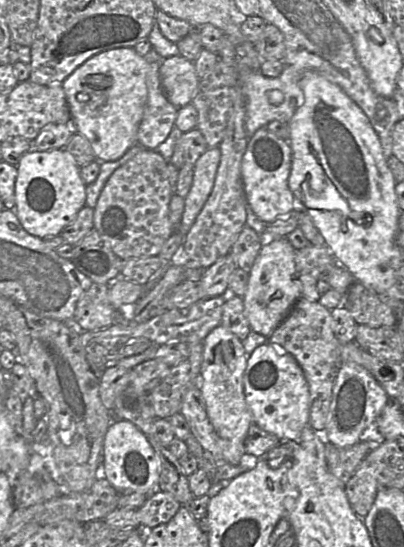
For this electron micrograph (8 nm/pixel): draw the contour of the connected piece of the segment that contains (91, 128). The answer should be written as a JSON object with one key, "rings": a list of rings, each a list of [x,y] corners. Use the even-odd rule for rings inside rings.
{"rings":[[[133,47],[114,48],[96,54],[86,60],[62,83],[75,132],[90,142],[99,162],[115,161],[137,144],[137,132],[148,97],[146,77],[149,60],[140,56]]]}

